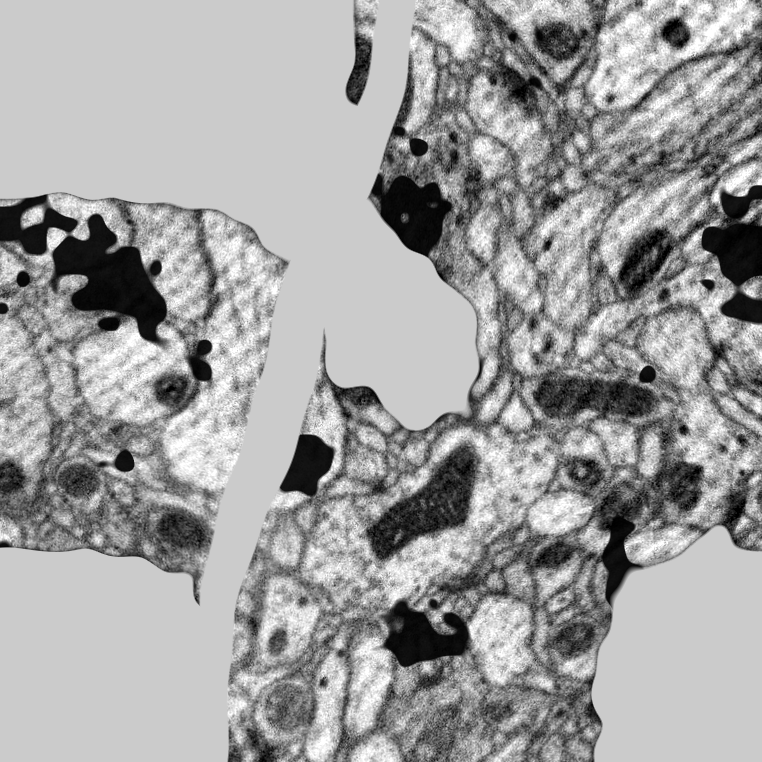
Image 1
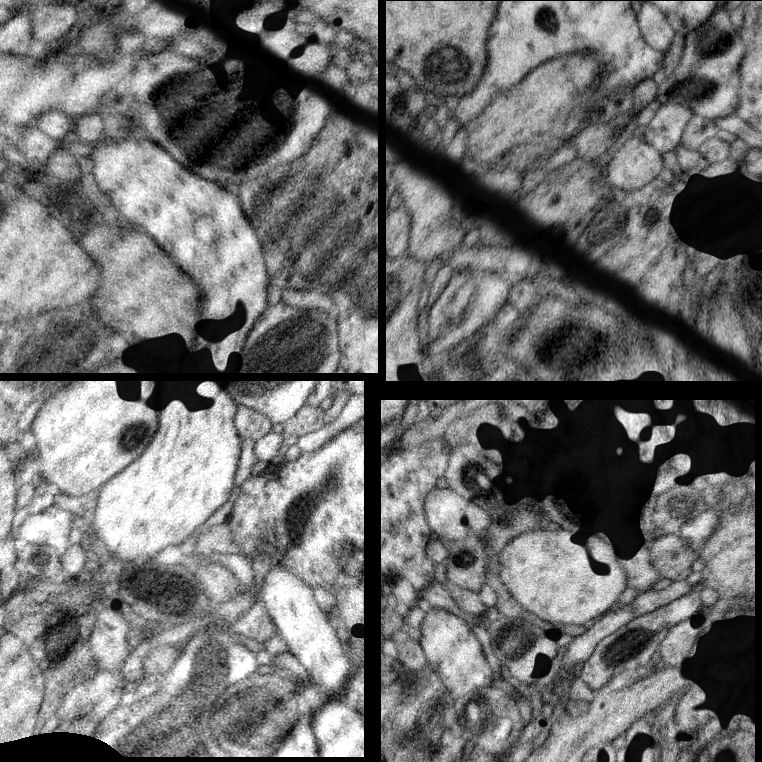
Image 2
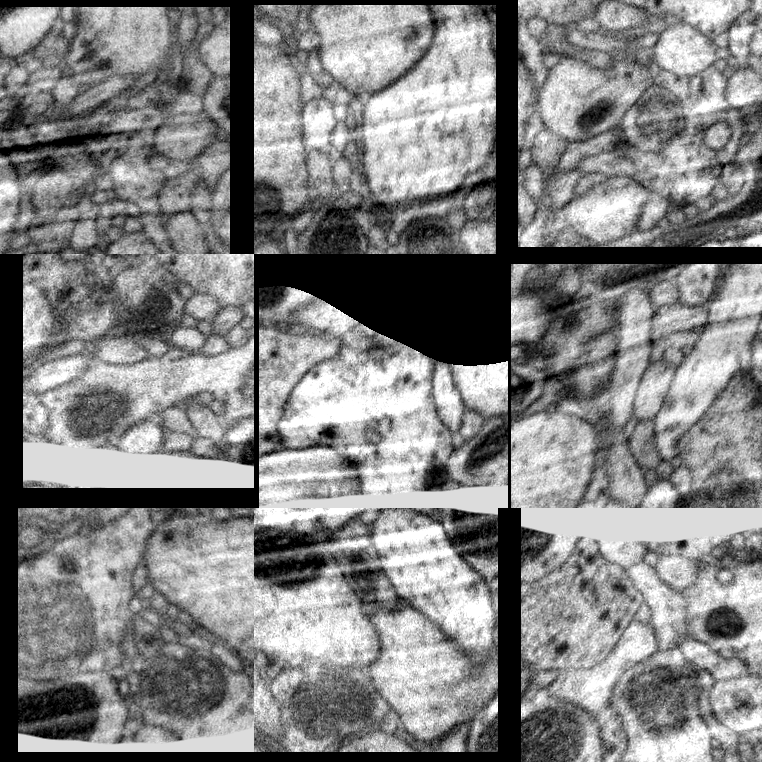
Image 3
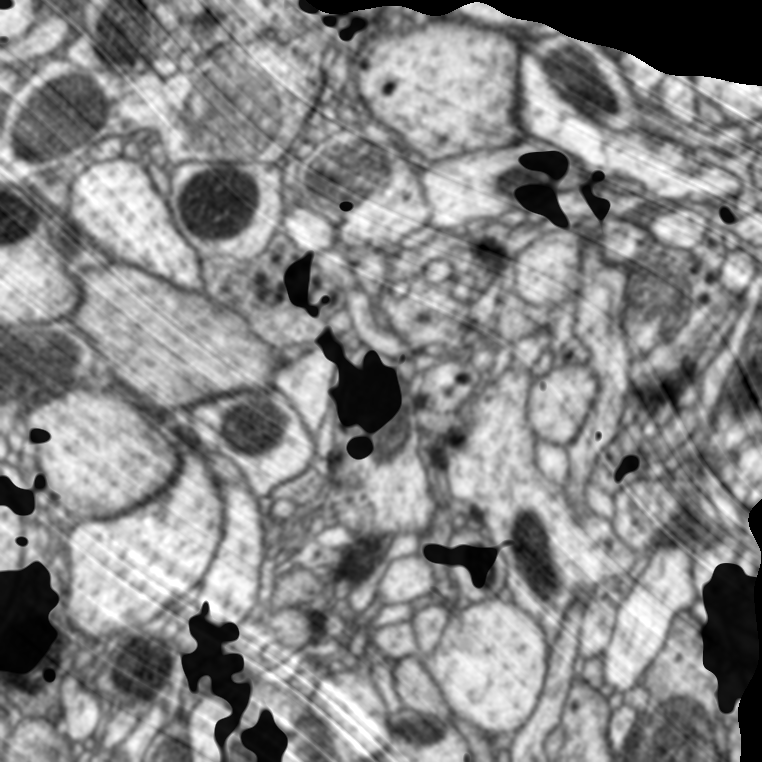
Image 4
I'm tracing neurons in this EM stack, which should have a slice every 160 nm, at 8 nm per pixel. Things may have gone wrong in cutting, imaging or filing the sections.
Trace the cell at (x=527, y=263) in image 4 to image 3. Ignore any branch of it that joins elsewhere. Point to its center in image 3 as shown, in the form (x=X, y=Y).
(x=579, y=100)

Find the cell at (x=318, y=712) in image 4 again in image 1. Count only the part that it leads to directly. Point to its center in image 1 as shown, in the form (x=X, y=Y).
(x=497, y=632)

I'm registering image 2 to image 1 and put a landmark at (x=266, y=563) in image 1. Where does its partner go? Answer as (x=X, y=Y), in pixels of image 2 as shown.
(x=176, y=577)

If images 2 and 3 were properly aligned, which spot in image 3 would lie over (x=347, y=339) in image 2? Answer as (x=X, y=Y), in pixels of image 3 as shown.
(x=619, y=722)

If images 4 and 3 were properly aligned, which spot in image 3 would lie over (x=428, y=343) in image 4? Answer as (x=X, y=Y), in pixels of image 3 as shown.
(x=722, y=652)

